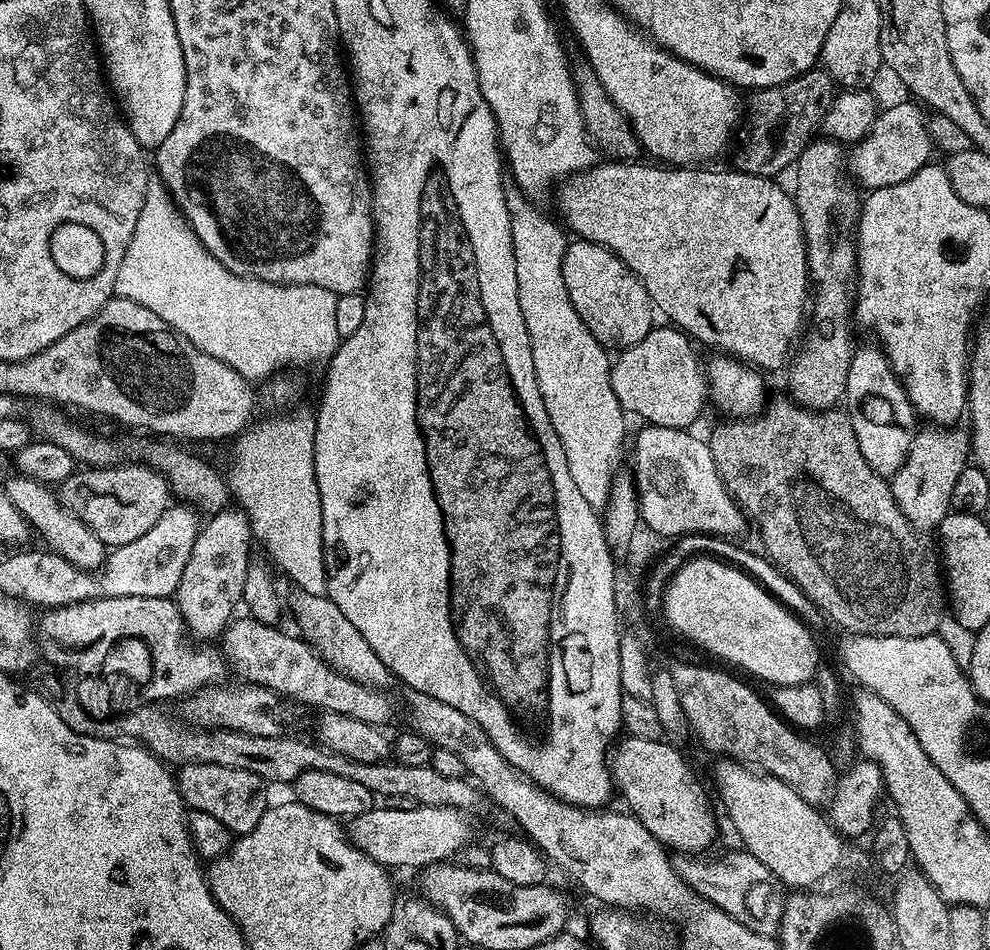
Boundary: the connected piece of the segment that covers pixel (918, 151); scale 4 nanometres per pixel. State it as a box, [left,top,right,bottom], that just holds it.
[850,103,934,189]

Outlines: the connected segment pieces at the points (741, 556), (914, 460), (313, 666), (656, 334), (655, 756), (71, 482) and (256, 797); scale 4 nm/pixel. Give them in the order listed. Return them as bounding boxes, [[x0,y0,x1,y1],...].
[[642,532,813,614],[890,426,970,530],[222,618,392,726],[610,326,710,430],[610,734,716,854],[58,462,170,548],[176,762,270,836]]

